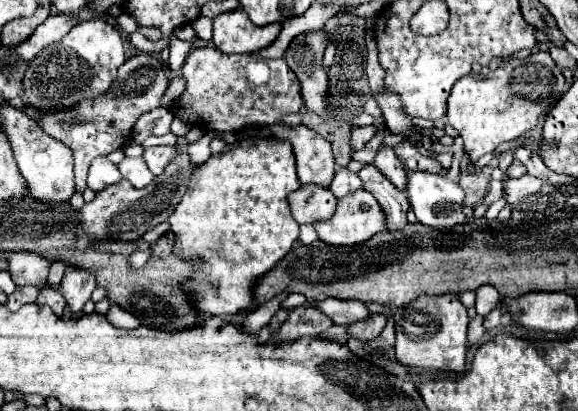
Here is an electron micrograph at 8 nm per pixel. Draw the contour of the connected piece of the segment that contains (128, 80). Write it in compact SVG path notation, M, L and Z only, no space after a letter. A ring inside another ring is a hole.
M139 53L129 57L123 67L117 71L117 79L111 85L107 95L99 99L83 99L77 107L69 107L67 111L57 111L51 115L39 115L31 103L25 103L25 113L33 117L39 127L53 139L63 141L75 157L75 191L83 193L87 187L87 169L95 157L109 155L115 149L131 143L131 127L135 121L161 105L161 97L169 85L169 67L161 59L161 55Z

